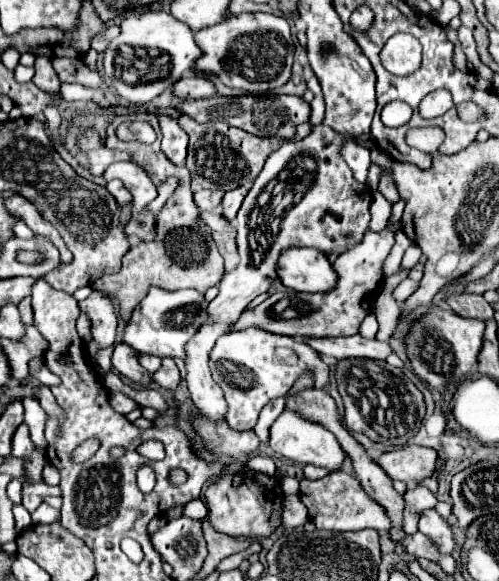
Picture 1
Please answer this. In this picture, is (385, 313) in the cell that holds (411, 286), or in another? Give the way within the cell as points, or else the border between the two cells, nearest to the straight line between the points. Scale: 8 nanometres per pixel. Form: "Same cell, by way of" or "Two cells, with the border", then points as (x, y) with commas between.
Two cells, with the border (402, 305), (394, 299), (393, 292), (394, 289), (396, 289), (396, 287), (404, 279), (408, 278)

